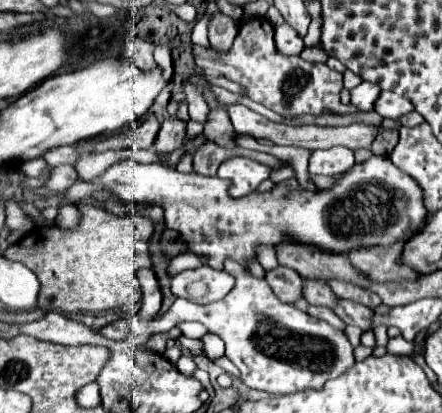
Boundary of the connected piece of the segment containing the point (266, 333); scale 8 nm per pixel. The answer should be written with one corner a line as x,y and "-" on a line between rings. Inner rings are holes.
227,260
225,270
233,274
237,282
223,300
199,306
177,298
161,318
135,322
131,326
133,340
143,344
149,340
151,332
169,330
183,320
201,322
209,332
217,334
225,342
225,356
239,368
241,382
249,388
265,390
271,394
315,390
327,380
339,378
355,364
353,346
341,330
335,330
319,318
311,318
307,312
295,308
293,304
279,302
269,284
245,272
241,264

